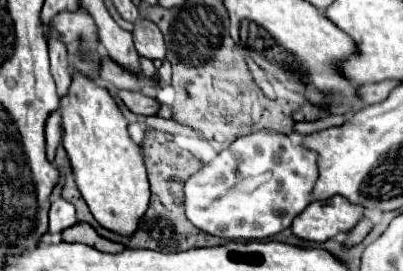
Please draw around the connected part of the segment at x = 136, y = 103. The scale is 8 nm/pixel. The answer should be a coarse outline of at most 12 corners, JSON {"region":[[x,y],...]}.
{"region":[[124,92],[118,96],[134,114],[158,112],[158,100],[140,92]]}

